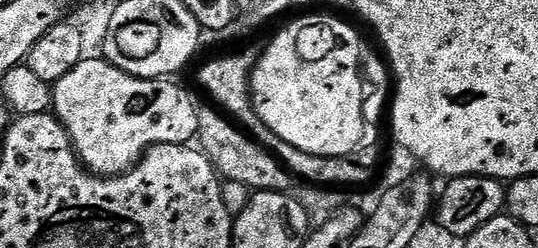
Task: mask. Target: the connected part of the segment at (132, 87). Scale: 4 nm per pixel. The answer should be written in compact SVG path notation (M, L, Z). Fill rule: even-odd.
M103 58L81 60L66 78L52 85L52 106L61 126L72 139L72 146L80 163L94 176L121 176L138 163L149 148L159 144L188 144L196 140L198 130L198 104L184 88L172 84L171 79L143 80L118 70L118 66Z

